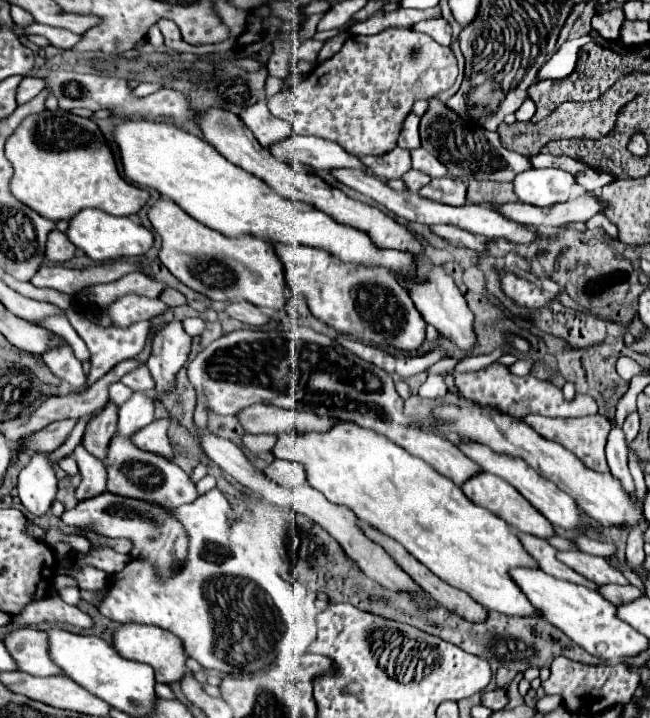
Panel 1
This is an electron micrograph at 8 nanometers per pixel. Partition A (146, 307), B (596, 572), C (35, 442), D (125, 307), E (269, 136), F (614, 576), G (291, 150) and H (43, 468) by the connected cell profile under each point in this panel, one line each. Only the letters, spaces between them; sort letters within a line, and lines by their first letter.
A D
B F
C
E
G
H

